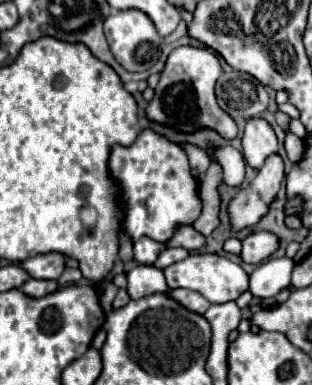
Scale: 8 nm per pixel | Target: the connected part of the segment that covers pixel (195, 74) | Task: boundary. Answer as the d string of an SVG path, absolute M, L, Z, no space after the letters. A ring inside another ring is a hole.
M180 46L172 50L162 70L160 82L154 88L154 98L148 102L146 118L152 122L170 126L184 134L192 134L200 128L210 128L210 130L216 130L226 140L236 138L238 134L236 122L216 102L214 86L220 74L222 74L220 62L208 48Z

